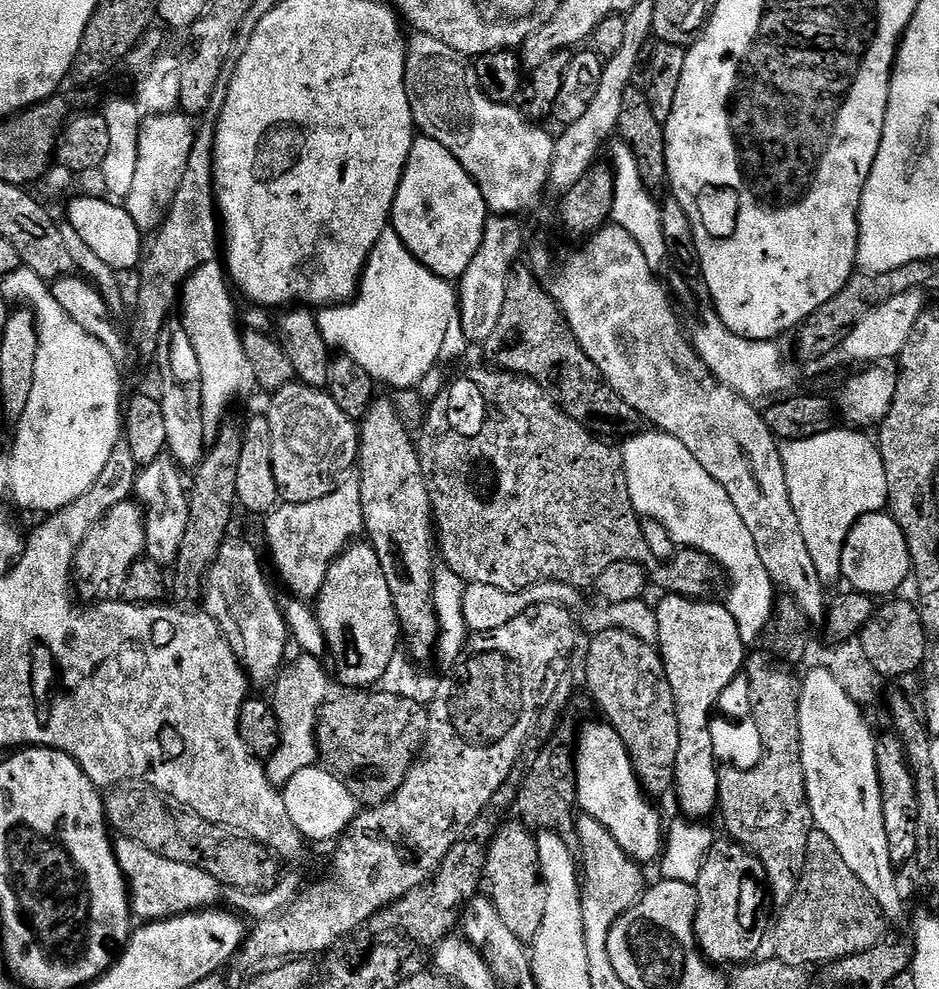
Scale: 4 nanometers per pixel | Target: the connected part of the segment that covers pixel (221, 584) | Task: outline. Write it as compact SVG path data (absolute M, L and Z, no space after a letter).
M226 539L205 575L202 596L205 612L215 619L248 678L253 683L271 681L283 667L290 635L255 550L246 542Z

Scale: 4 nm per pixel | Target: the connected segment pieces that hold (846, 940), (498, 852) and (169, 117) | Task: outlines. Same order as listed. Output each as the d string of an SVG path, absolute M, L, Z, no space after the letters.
M814 830L808 839L808 857L804 863L804 872L796 887L796 892L790 898L790 902L783 905L780 921L775 921L770 932L770 944L776 947L775 959L781 960L795 968L807 969L808 964L827 965L829 962L837 962L848 956L858 955L860 952L868 952L877 947L884 936L886 921L880 913L879 906L870 898L866 886L858 882L854 870L842 862L842 854L834 850L834 842L826 838L819 830Z
M501 823L487 849L483 879L487 895L498 910L502 922L519 940L532 942L542 926L546 909L546 886L540 872L536 836L527 824Z
M180 112L147 115L141 121L136 172L124 207L142 232L157 229L165 210L171 205L186 170L195 133L193 121Z

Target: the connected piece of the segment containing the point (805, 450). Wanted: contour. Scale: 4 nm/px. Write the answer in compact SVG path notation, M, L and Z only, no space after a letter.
M836 426L831 432L823 432L805 440L787 441L780 449L790 502L794 506L794 514L798 514L798 526L802 526L806 550L810 550L810 558L814 558L814 566L818 566L818 578L825 586L832 586L835 580L841 579L842 546L853 526L864 516L883 513L888 506L886 466L882 462L877 441L868 436L871 435L848 426Z

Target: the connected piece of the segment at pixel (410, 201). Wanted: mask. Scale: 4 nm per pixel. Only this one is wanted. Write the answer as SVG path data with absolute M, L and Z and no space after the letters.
M417 135L410 146L390 217L390 227L397 232L410 254L442 279L459 281L482 244L489 217L482 190L478 190L462 162L458 162L458 158L454 158L436 137Z

